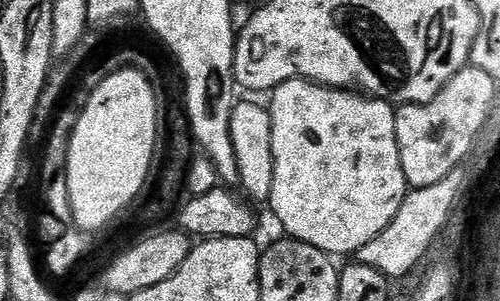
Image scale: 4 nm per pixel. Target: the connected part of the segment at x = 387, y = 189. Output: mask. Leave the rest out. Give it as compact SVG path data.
M310 79L285 81L280 87L276 87L274 91L270 92L269 99L271 99L269 110L271 113L271 128L273 129L273 165L275 166L269 208L271 207L272 213L279 218L280 225L287 230L284 232L290 238L299 239L302 243L313 245L332 257L338 257L338 255L354 256L365 245L369 245L369 241L373 241L373 237L377 237L377 233L384 231L389 225L389 221L393 221L393 217L397 217L397 209L401 209L403 198L407 196L409 190L407 178L401 169L401 157L397 149L396 108L385 102L384 99L368 97L366 94L356 93L351 89L329 87L322 82Z

